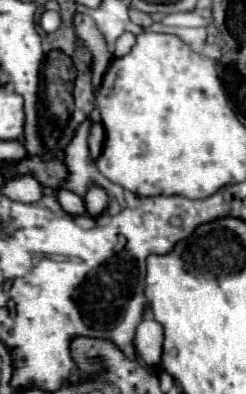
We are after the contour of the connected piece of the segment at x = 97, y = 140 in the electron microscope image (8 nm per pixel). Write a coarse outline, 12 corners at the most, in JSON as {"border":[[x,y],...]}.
{"border":[[93,123],[89,131],[91,161],[97,161],[103,147],[103,125]]}

